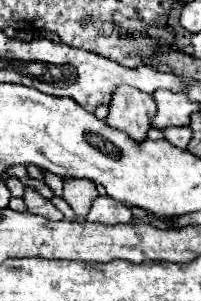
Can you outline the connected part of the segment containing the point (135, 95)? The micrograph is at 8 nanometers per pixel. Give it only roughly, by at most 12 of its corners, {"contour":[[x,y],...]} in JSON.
{"contour":[[134,87],[112,93],[106,123],[140,143],[156,103]]}

